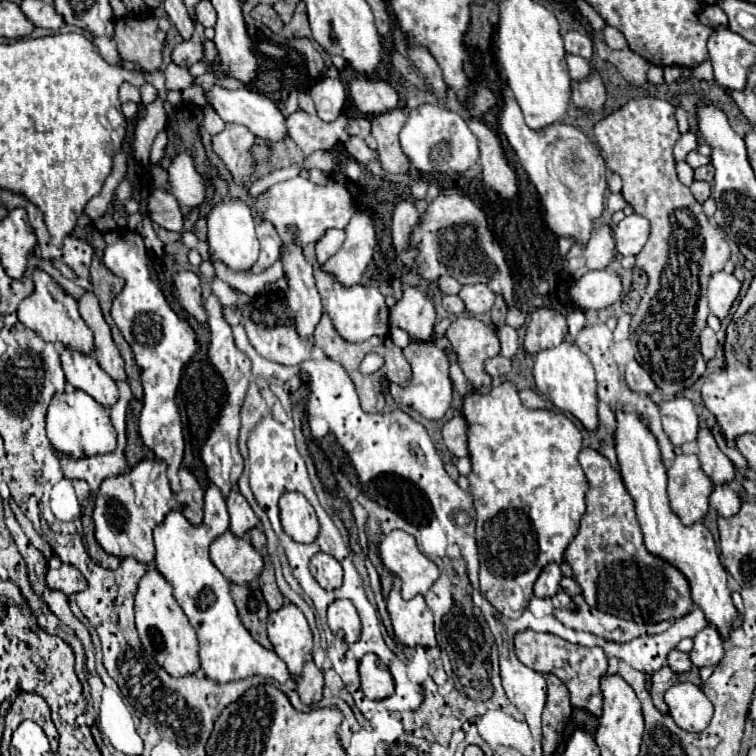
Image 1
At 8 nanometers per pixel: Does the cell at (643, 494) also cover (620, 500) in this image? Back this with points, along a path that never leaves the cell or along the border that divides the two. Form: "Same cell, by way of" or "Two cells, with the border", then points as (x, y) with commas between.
Two cells, with the border (618, 469), (627, 491), (635, 502), (636, 516), (643, 532), (647, 551), (677, 567)

